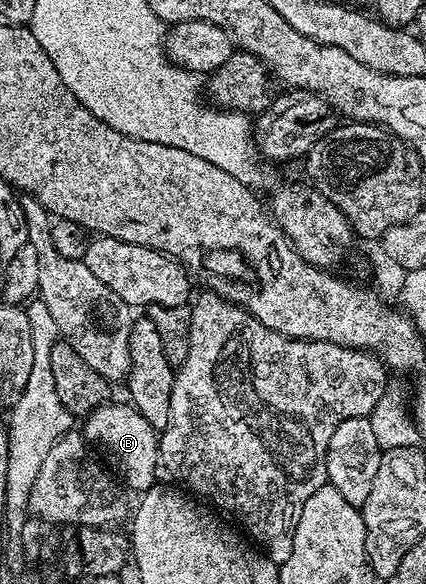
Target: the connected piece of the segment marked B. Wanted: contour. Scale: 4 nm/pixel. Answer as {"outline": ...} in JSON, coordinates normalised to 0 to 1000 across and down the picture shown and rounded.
{"outline":[[[246,687],[204,711],[195,719],[192,743],[228,774],[239,772],[237,781],[256,798],[268,796],[279,810],[275,815],[296,834],[300,830],[317,844],[336,844],[364,832],[369,822],[366,800],[371,807],[376,796],[371,741],[317,697],[298,688],[263,688]]]}

